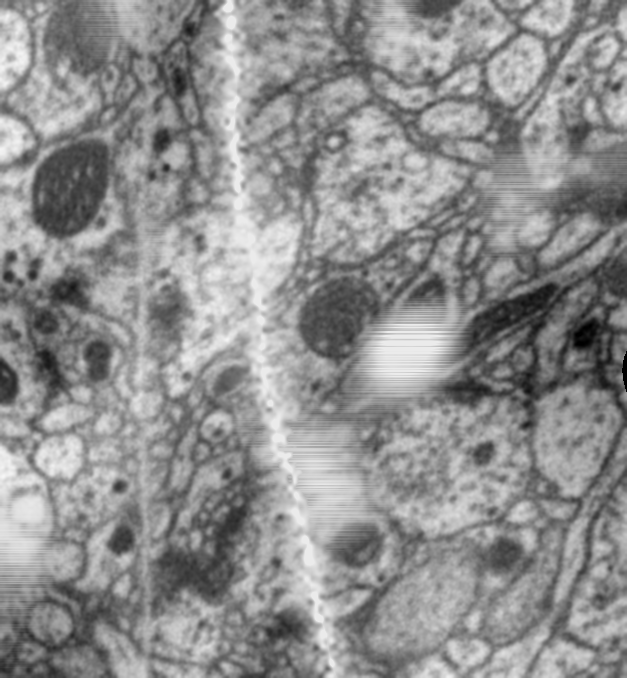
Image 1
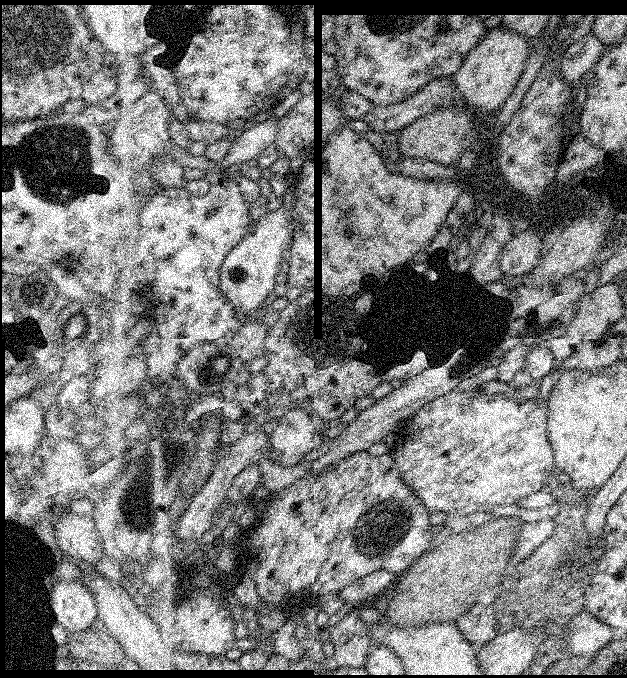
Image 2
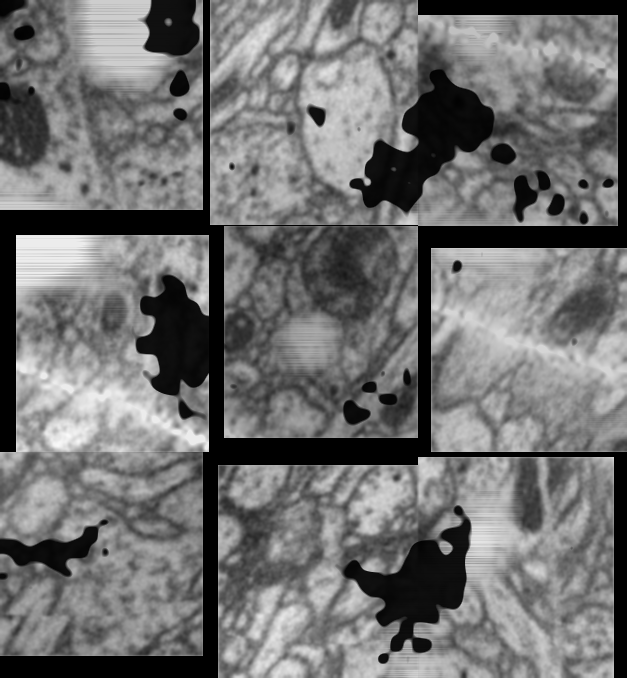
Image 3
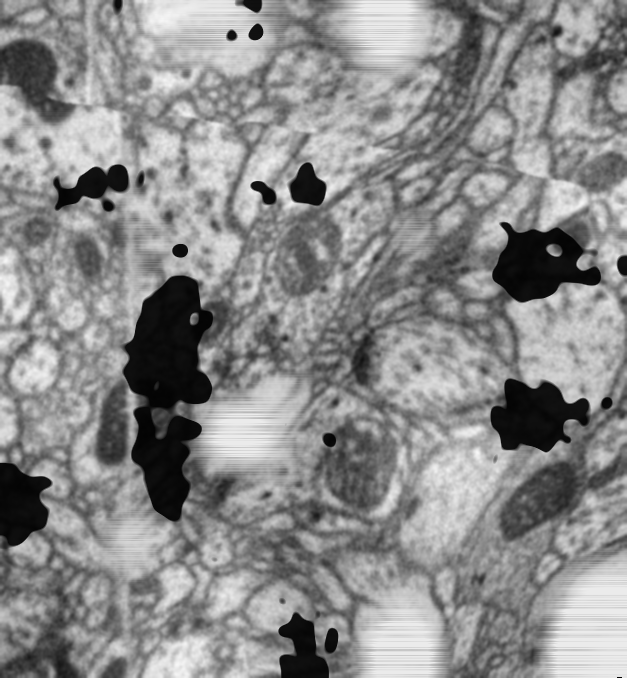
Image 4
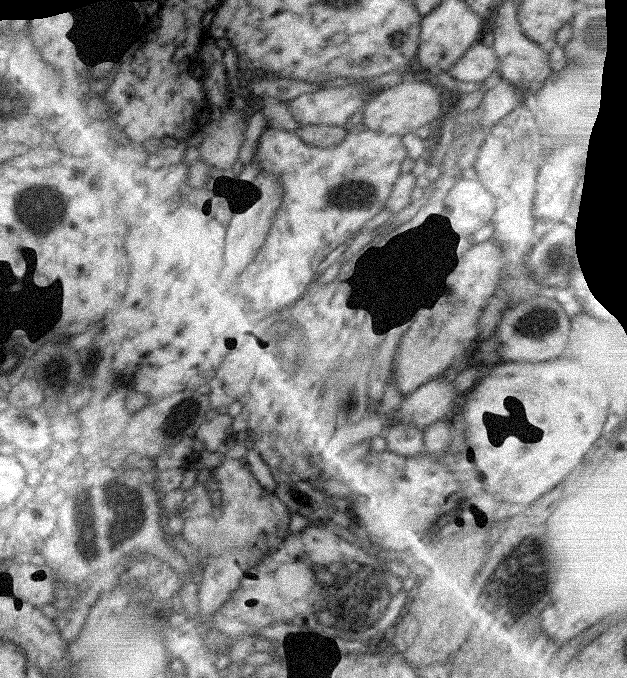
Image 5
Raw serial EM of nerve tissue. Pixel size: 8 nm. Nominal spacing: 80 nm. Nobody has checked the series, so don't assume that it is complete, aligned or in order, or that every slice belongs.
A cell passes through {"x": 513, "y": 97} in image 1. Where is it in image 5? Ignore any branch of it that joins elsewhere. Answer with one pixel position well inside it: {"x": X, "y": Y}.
{"x": 448, "y": 34}

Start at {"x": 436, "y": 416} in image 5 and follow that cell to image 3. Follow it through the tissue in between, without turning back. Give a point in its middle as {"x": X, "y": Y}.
{"x": 285, "y": 75}

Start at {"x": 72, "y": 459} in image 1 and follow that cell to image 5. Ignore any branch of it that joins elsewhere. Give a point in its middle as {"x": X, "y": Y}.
{"x": 0, "y": 479}

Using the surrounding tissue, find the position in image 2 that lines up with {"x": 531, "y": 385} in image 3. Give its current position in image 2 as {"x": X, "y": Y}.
{"x": 511, "y": 612}

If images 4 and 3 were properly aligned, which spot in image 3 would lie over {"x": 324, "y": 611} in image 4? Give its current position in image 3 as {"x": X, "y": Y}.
{"x": 569, "y": 195}

